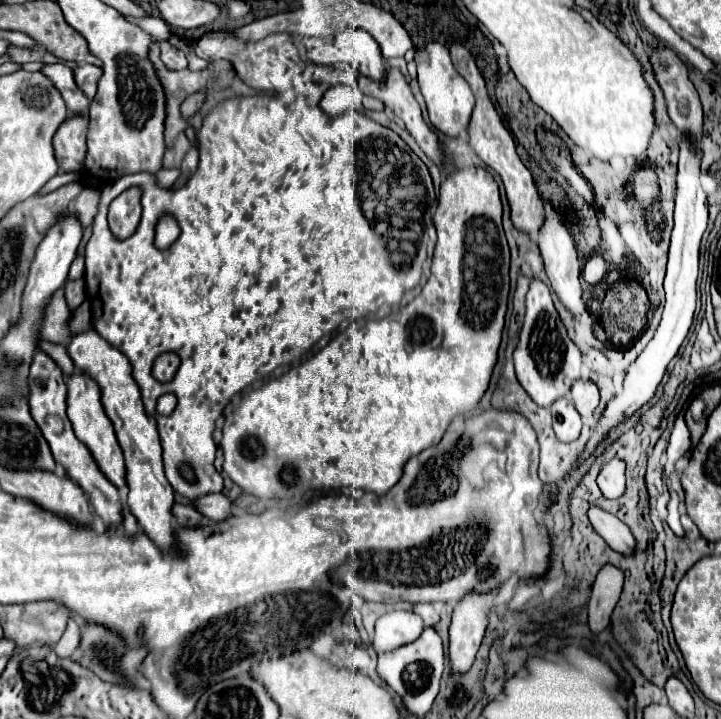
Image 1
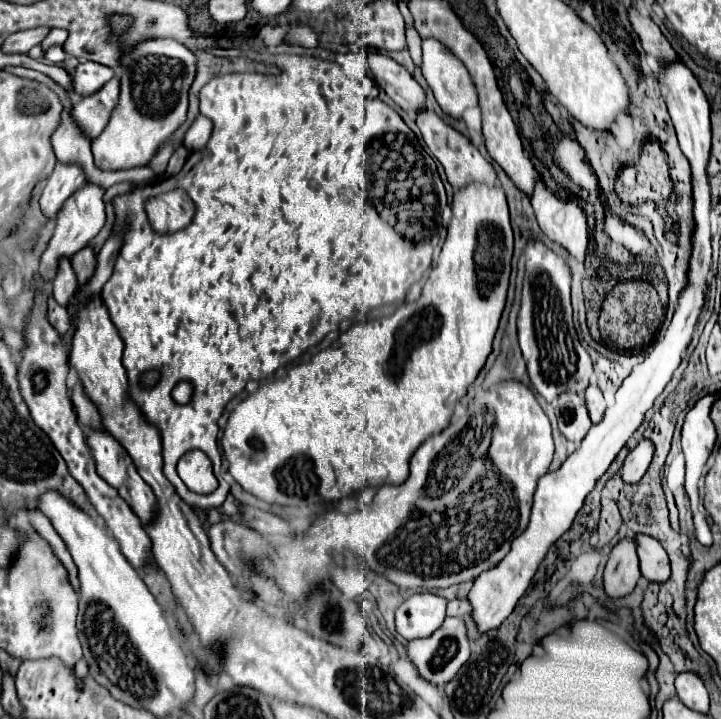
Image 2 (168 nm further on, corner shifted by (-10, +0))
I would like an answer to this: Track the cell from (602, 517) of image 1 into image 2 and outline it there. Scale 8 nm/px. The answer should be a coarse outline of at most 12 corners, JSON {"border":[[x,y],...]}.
{"border":[[637,536],[641,574],[649,582],[671,576],[669,556],[659,542]]}

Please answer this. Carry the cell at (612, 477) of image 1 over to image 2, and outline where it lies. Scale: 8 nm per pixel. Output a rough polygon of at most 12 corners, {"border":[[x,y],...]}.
{"border":[[641,440],[623,462],[621,478],[635,484],[647,472],[655,446]]}

